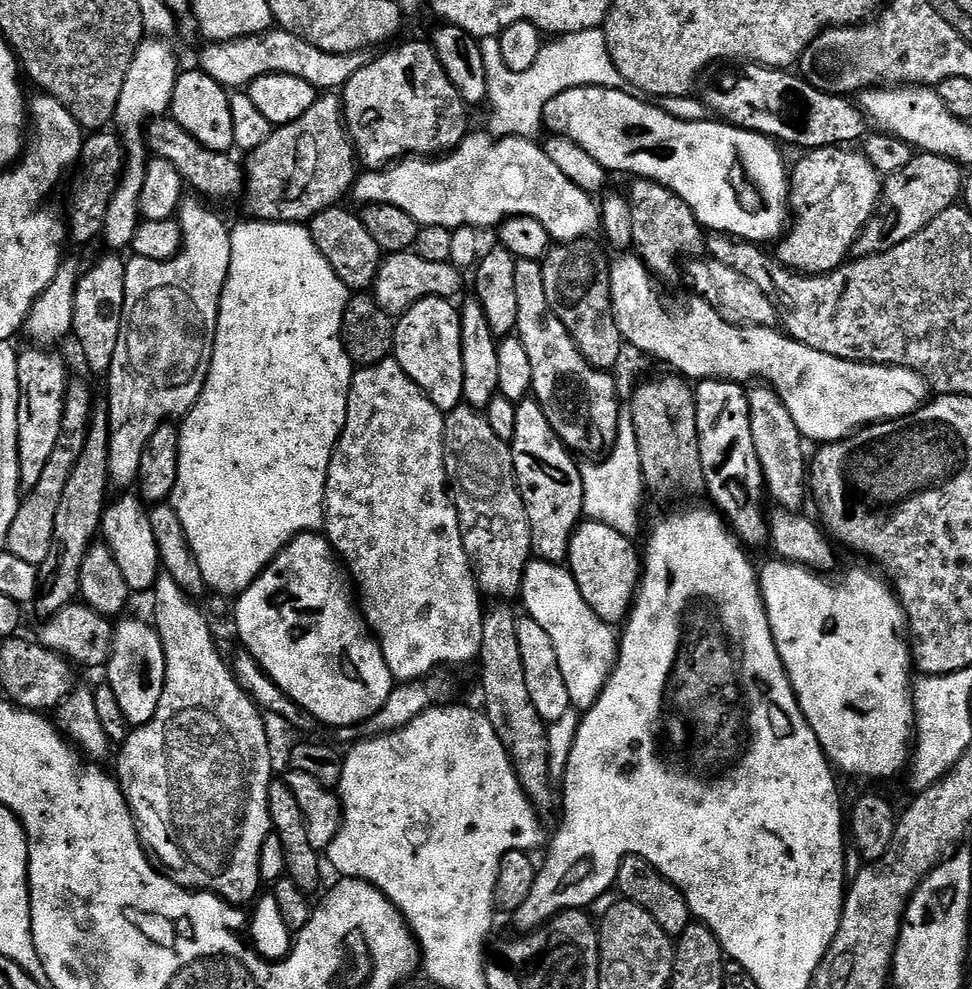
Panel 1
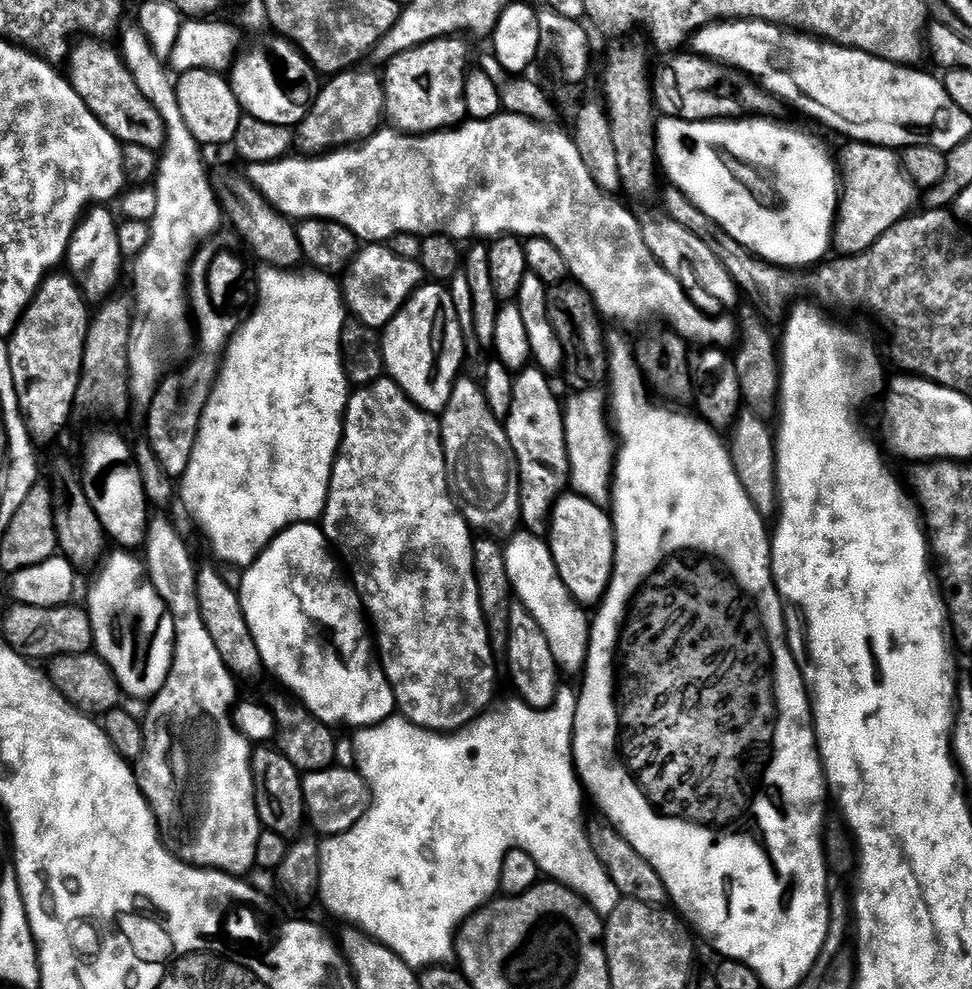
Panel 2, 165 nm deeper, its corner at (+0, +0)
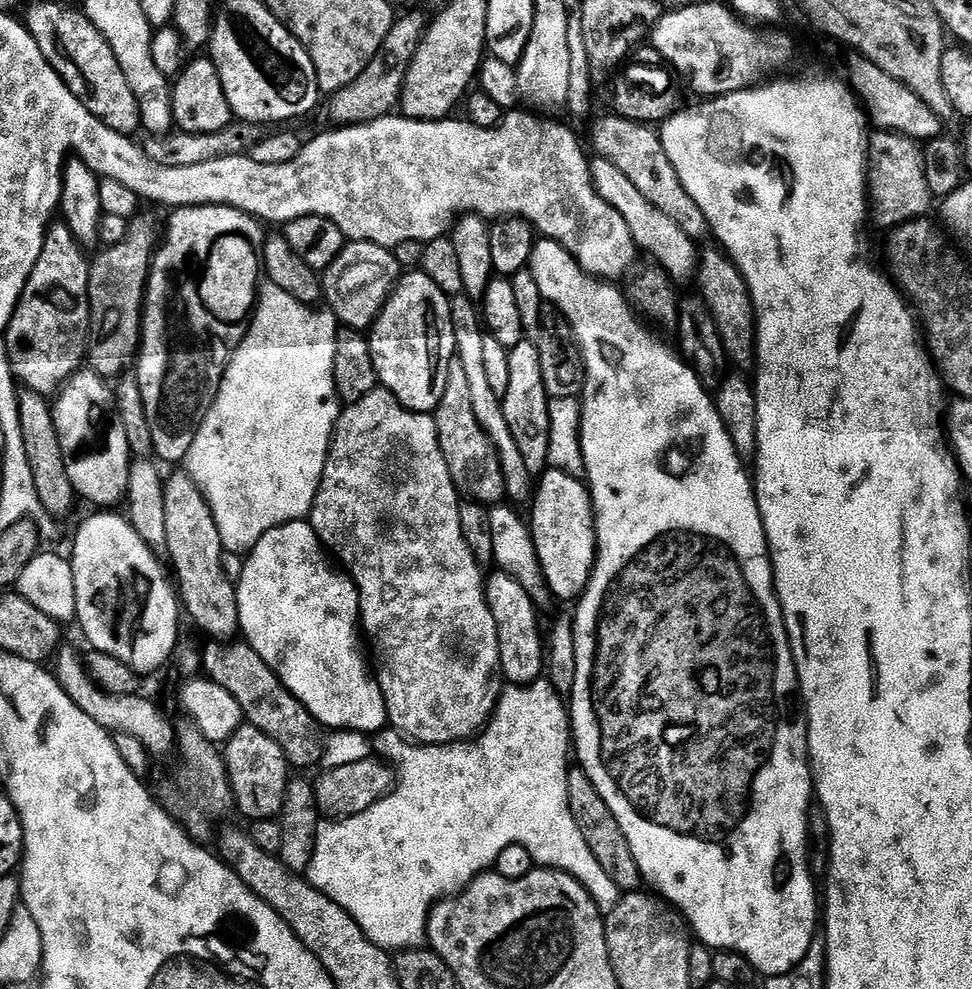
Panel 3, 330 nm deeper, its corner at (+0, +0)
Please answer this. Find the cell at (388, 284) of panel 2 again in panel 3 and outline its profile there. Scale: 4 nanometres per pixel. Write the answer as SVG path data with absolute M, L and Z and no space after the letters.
M353 240L345 243L342 254L338 254L338 258L334 258L332 265L322 273L324 300L343 327L368 330L380 317L380 311L392 296L392 289L401 275L402 269L393 249L374 242Z

